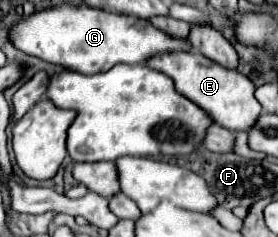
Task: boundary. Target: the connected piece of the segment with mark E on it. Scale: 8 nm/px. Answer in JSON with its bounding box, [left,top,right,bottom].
[146,51,262,131]

